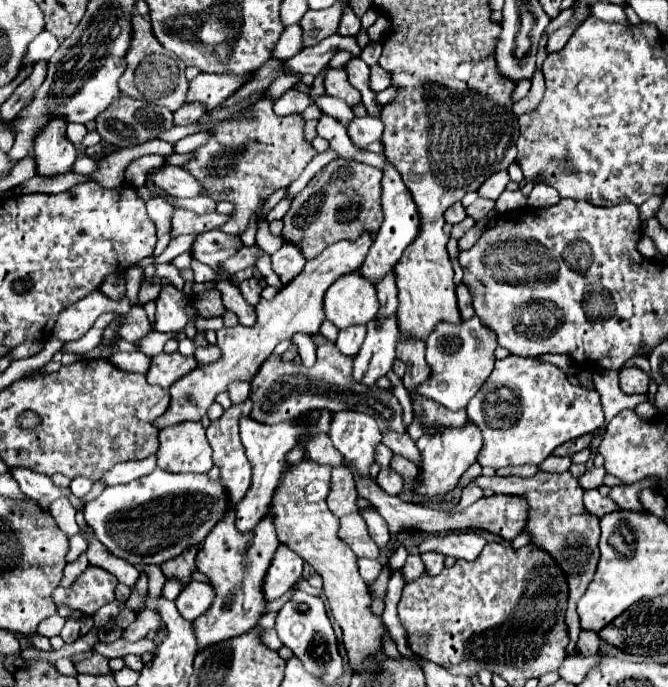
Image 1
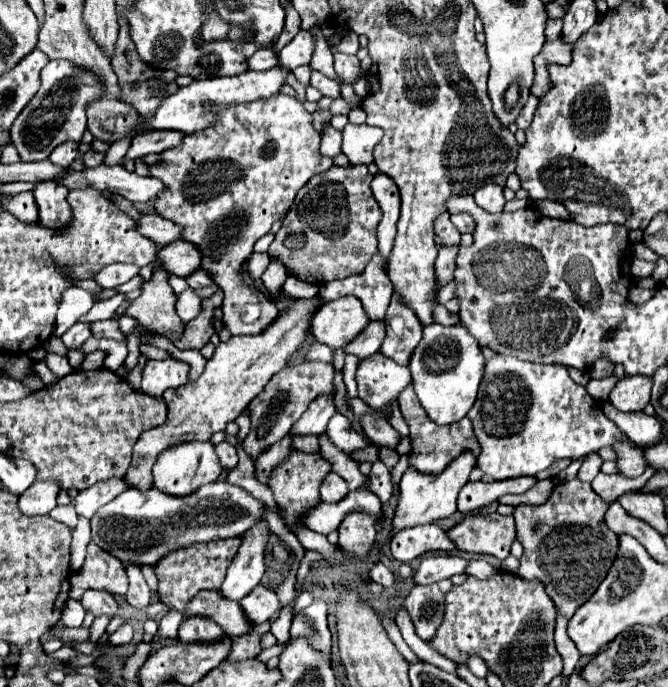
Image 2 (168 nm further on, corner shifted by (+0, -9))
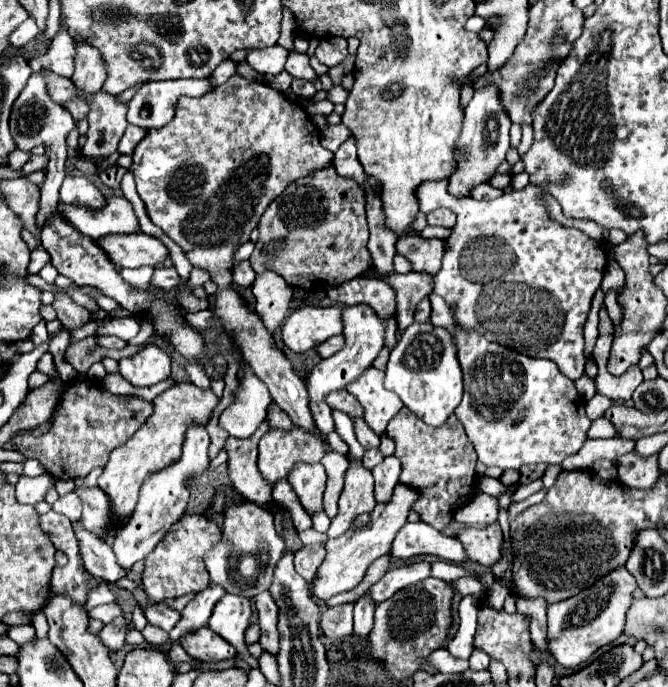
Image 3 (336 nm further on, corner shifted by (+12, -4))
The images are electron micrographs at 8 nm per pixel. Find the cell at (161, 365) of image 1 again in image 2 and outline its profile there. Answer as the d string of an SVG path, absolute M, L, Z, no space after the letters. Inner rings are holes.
M174 357L166 361L148 361L142 373L142 391L152 397L162 397L170 387L180 387L188 383L190 365Z

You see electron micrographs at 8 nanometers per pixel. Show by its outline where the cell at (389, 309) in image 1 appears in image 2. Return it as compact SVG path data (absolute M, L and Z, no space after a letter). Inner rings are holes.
M370 321L368 327L352 343L348 343L344 351L356 355L358 359L364 359L364 357L380 351L384 337L386 337L386 323L384 321Z

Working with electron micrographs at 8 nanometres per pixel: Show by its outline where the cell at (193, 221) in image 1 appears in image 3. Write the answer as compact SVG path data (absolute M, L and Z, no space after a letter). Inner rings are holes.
M110 196L100 210L88 210L82 204L58 202L56 212L72 224L80 234L96 240L106 234L128 234L140 232L138 218L132 210L132 204L124 196Z

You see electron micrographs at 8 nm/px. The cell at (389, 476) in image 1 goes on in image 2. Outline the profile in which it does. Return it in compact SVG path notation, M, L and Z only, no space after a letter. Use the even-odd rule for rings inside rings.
M376 461L376 463L372 465L372 471L370 471L368 477L370 477L370 491L376 493L382 503L386 503L386 501L392 497L392 493L394 493L392 475L390 475L390 471L386 469L386 465L380 463L380 461Z

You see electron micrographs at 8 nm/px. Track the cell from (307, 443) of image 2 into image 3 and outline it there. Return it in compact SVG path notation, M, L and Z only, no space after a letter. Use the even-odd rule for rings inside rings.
M274 402L268 406L268 424L270 428L282 428L282 430L290 430L292 428L292 420L288 418L288 414L284 410L280 410Z

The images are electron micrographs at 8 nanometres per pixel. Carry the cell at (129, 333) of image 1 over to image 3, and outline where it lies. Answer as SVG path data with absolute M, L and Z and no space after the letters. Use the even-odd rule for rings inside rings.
M56 290L54 296L56 296L56 300L52 302L52 308L56 310L58 320L60 320L68 330L78 328L78 326L82 326L84 322L88 322L88 312L86 312L82 306L74 304L72 298L68 298L62 290Z

